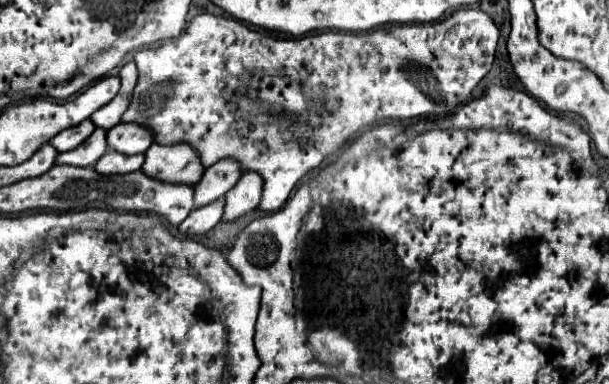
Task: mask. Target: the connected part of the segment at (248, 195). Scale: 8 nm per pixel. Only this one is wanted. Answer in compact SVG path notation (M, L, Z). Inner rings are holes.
M245 172L231 192L225 194L225 214L223 220L235 220L245 212L259 206L263 194L263 178L253 172Z

